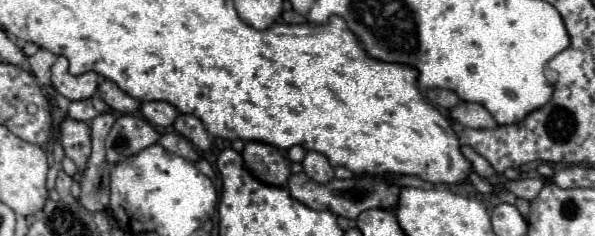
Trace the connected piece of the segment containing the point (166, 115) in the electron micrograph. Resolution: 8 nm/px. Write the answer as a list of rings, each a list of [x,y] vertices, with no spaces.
[[[144,101],[140,105],[140,111],[156,127],[172,125],[178,115],[178,111],[170,103],[164,103],[164,101]]]

